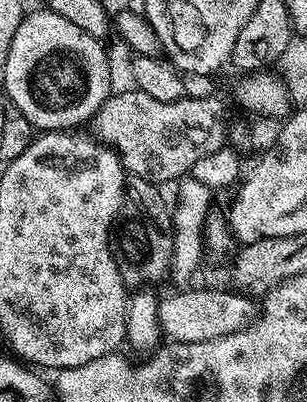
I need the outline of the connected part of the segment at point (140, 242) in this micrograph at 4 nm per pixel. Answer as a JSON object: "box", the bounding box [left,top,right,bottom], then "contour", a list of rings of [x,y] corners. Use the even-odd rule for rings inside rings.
{"box":[110,176,174,290],"contour":[[[130,176],[118,216],[110,229],[110,253],[120,270],[120,278],[130,290],[149,289],[154,286],[150,284],[165,281],[170,274],[174,249],[172,212],[168,200],[158,192],[161,192],[159,185],[139,176]]]}

